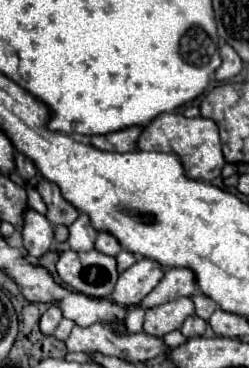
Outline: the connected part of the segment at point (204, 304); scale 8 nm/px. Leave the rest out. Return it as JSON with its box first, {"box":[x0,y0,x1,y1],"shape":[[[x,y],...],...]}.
{"box":[192,292,218,320],"shape":[[[196,292],[196,294],[192,296],[192,300],[194,300],[194,304],[196,304],[196,314],[198,314],[200,318],[204,318],[204,320],[208,320],[208,318],[212,316],[212,312],[218,308],[218,304],[216,304],[212,298],[204,296],[202,292]]]}

